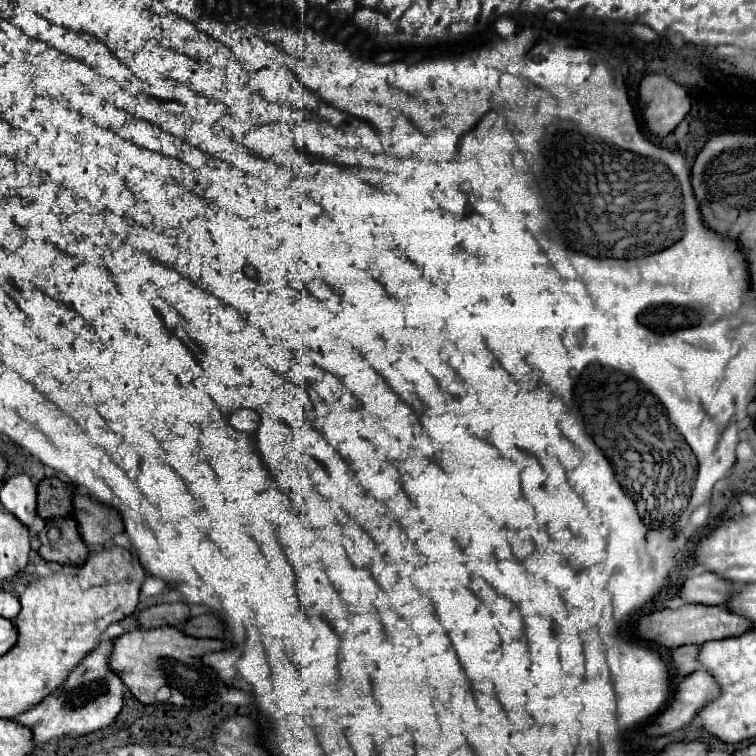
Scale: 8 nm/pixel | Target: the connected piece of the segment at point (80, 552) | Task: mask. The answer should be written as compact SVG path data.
M54 518L46 522L46 528L38 534L40 548L38 554L44 560L58 564L82 564L88 556L88 548L78 534L78 524L74 518Z

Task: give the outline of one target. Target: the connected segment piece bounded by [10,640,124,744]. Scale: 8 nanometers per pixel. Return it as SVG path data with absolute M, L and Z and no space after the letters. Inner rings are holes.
M102 640L64 680L64 684L54 690L50 696L46 696L40 704L28 708L26 712L10 718L12 722L18 722L32 730L34 744L48 742L52 738L60 736L84 736L90 732L98 732L108 728L122 710L122 680L116 672L108 668L108 656L110 656L110 640Z

